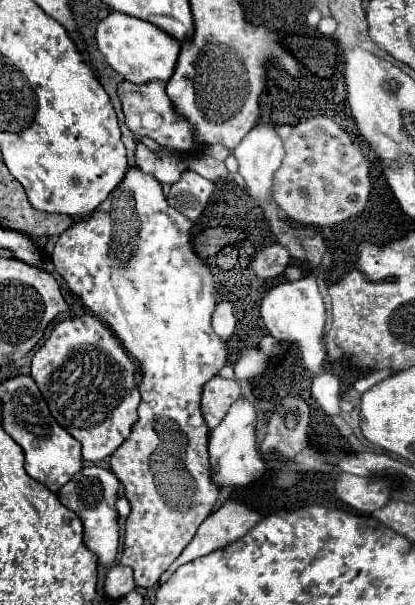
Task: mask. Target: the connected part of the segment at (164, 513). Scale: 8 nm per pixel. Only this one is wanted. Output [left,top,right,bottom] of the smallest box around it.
[51,168,227,588]

